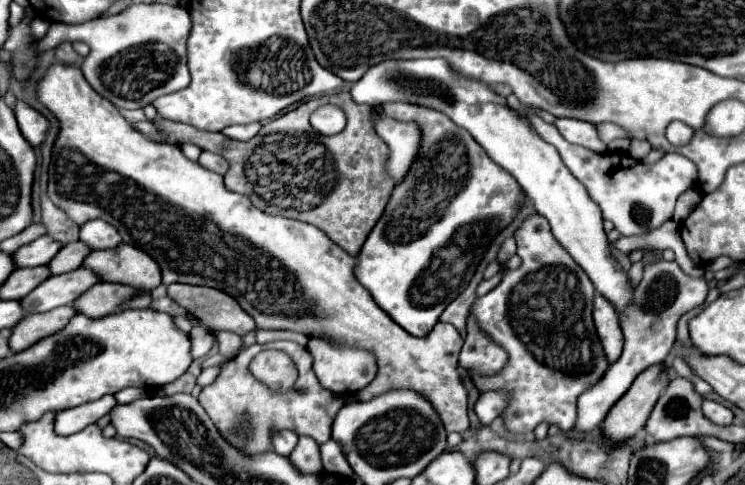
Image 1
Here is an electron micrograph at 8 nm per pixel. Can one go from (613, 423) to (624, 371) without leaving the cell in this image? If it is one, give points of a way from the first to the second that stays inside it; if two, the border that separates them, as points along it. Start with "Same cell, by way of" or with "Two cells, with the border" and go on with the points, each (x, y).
Two cells, with the border (599, 428), (608, 412), (630, 389), (632, 382), (634, 382), (638, 374), (641, 374), (646, 368), (650, 368), (650, 366), (667, 362)

